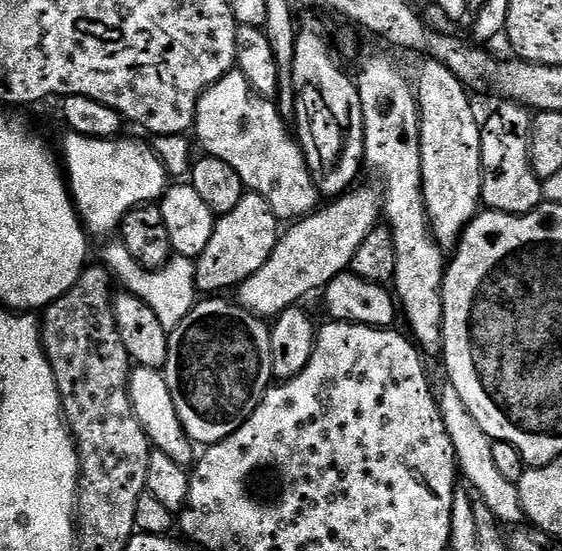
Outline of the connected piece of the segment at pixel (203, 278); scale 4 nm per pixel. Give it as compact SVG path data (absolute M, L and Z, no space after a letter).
M246 192L232 207L232 211L221 214L215 220L212 239L208 247L194 261L194 274L198 292L202 295L222 295L230 289L237 290L249 277L256 275L278 245L280 222L272 207L259 193Z

